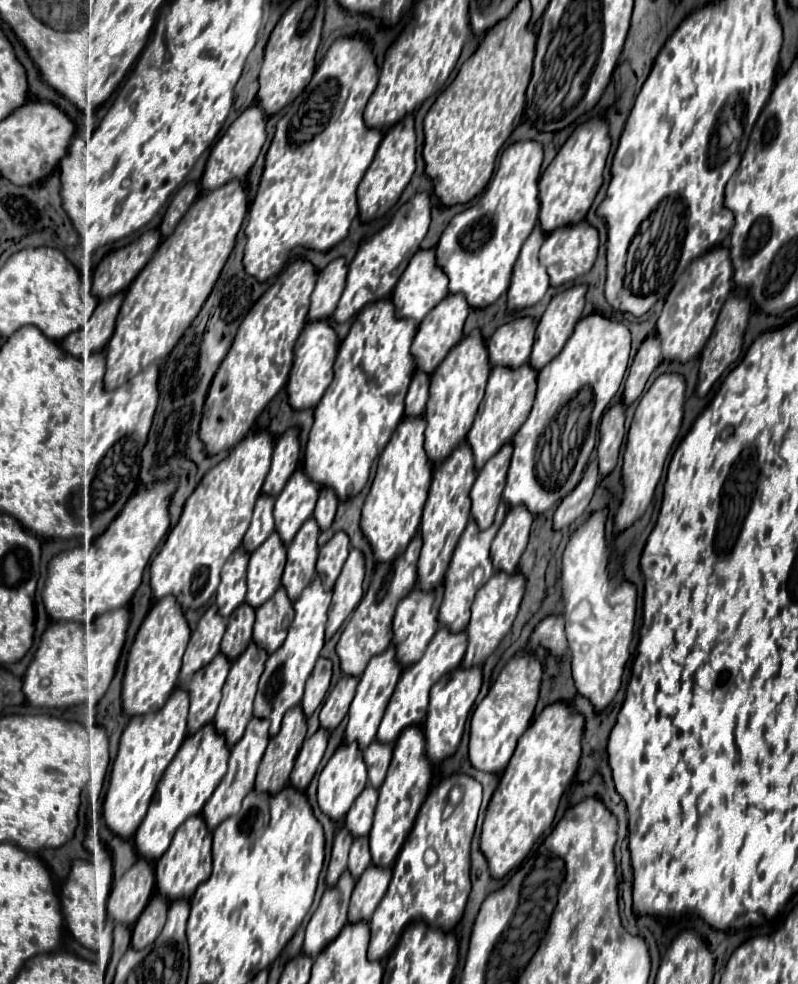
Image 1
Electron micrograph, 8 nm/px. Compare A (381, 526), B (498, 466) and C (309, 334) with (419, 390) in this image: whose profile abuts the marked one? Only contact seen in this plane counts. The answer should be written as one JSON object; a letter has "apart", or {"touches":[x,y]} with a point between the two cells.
{"A":{"touches":[413,416]},"B":"apart","C":"apart"}

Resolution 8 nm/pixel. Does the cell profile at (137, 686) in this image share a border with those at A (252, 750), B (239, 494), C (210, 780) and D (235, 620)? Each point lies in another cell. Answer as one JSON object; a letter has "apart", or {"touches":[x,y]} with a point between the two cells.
{"A":"apart","B":{"touches":[174,598]},"C":"apart","D":"apart"}

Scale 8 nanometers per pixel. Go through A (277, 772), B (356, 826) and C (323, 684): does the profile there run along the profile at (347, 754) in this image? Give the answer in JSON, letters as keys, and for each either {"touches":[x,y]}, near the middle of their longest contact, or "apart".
{"A":"apart","B":{"touches":[353,802]},"C":"apart"}

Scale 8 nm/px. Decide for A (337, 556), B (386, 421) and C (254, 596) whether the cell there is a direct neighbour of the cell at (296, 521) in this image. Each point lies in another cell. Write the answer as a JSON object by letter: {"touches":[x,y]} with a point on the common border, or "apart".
{"A":"apart","B":{"touches":[308,476]},"C":{"touches":[280,537]}}

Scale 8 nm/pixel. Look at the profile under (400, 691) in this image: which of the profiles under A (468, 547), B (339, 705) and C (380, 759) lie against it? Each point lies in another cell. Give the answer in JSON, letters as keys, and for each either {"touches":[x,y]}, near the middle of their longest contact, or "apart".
{"A":{"touches":[452,630]},"B":"apart","C":{"touches":[384,742]}}

